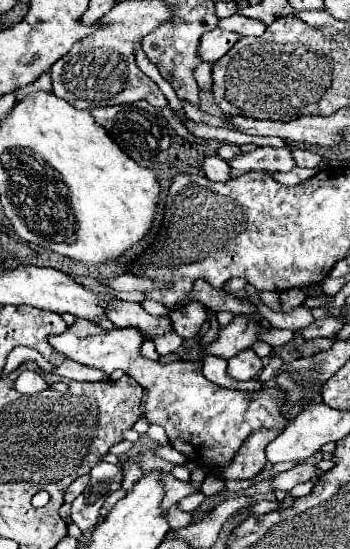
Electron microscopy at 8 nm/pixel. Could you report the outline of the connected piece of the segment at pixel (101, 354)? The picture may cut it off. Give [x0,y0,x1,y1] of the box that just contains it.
[48,318,287,470]

